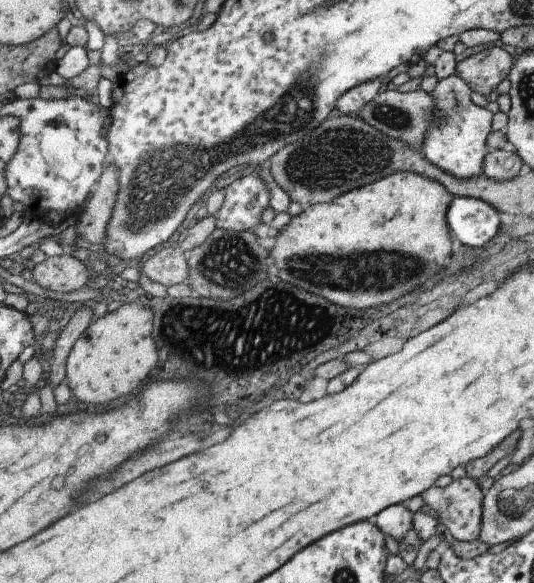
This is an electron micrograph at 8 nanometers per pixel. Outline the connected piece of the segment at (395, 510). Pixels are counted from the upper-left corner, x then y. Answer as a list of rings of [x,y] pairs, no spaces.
[[[405,503],[389,506],[376,517],[376,524],[397,542],[414,528],[414,512]]]

